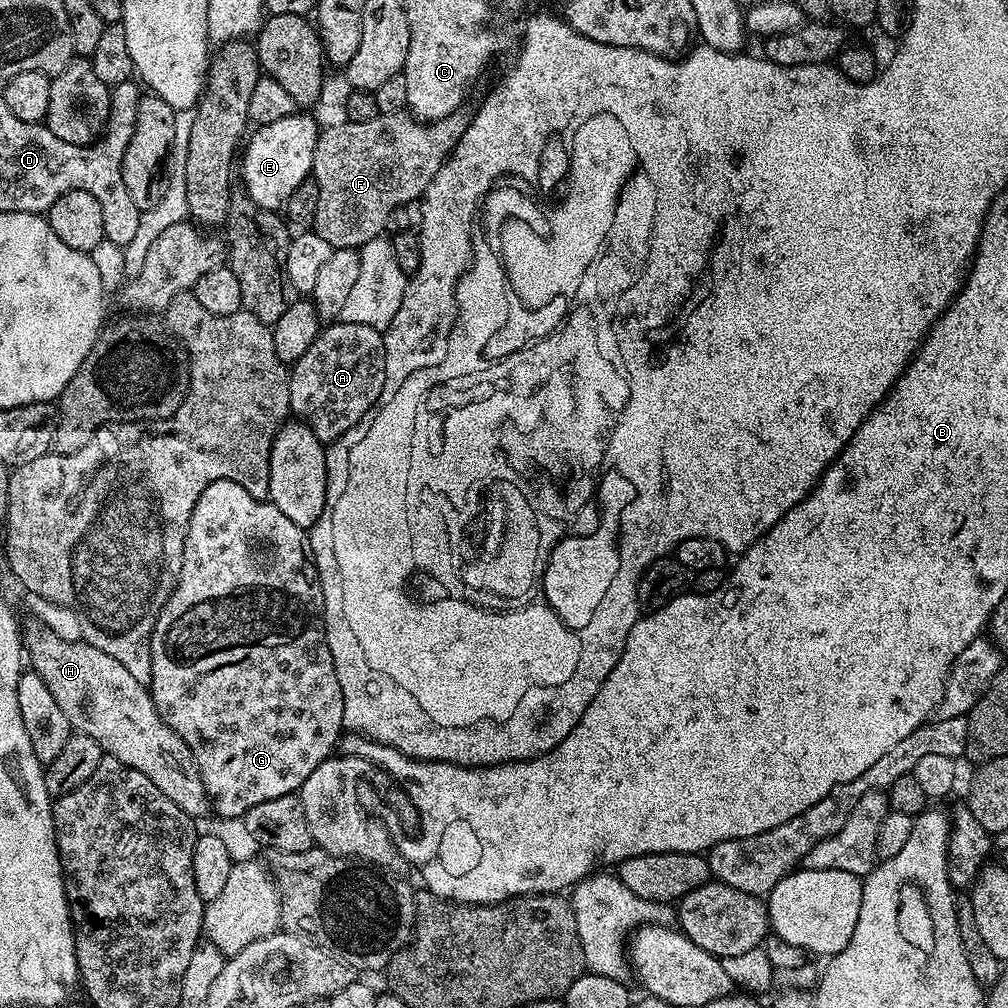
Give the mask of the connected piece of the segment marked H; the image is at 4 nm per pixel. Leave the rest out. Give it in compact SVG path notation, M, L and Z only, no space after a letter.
M35 618L23 621L22 648L31 671L46 682L50 694L54 694L54 702L58 702L62 714L66 714L73 733L81 732L94 738L105 754L146 774L146 778L150 778L150 782L154 782L154 786L187 816L209 815L210 797L202 782L198 762L194 762L194 754L190 754L190 746L166 726L154 706L151 691L138 682L122 662L110 658L110 654L102 654L98 646L83 639L58 638L54 630Z

